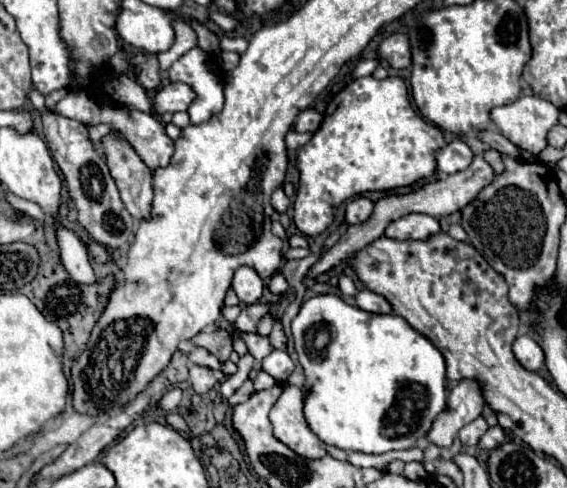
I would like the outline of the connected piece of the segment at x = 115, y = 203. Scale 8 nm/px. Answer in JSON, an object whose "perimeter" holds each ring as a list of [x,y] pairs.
{"perimeter":[[[33,89],[29,93],[29,99],[31,99],[33,107],[41,111],[45,141],[51,149],[55,163],[59,165],[59,169],[65,177],[69,195],[79,211],[79,223],[89,231],[89,235],[95,241],[103,243],[107,249],[129,247],[135,237],[135,231],[137,231],[137,221],[129,215],[129,211],[125,209],[125,205],[119,197],[117,185],[115,185],[113,177],[109,175],[109,167],[105,163],[105,155],[93,149],[87,127],[79,121],[49,113],[49,109],[45,107],[45,95],[37,93],[37,89]]]}

